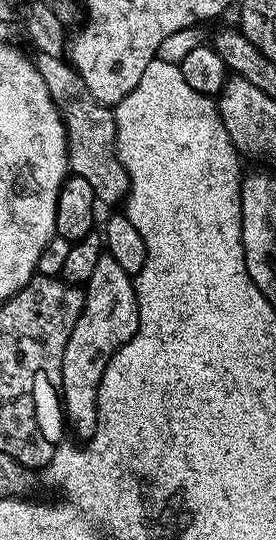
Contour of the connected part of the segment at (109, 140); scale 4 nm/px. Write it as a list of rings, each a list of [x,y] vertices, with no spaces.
[[[63,56],[43,58],[42,72],[46,87],[64,119],[64,131],[68,134],[68,168],[94,187],[95,196],[100,193],[98,202],[104,197],[104,161],[120,161],[116,153],[116,114],[90,95],[86,83]]]

